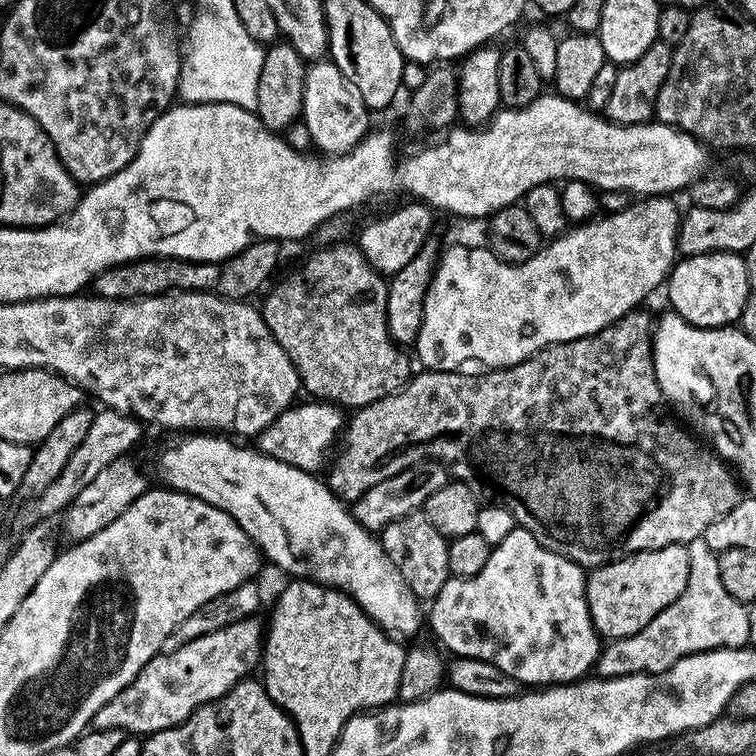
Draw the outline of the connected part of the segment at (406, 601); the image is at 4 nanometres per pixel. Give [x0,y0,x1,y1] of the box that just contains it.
[156,434,421,637]

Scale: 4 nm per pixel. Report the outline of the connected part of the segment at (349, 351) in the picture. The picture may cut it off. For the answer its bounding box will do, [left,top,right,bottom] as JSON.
[262,242,410,410]

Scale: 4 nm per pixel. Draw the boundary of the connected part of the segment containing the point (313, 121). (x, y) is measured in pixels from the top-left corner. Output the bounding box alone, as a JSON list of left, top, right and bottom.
[302,58,370,156]

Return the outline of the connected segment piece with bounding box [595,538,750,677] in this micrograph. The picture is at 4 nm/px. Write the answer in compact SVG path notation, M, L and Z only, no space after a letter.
M704 539L692 540L686 545L690 554L690 578L686 578L686 590L678 594L678 598L662 614L654 618L638 634L630 634L621 640L613 640L605 643L600 650L600 656L596 660L595 671L601 677L629 676L639 672L661 672L672 668L674 662L678 662L687 656L693 656L695 652L709 652L715 648L743 648L748 644L750 634L750 622L748 621L748 609L745 605L730 598L726 586L722 586L722 577L718 575L718 553L706 546Z

